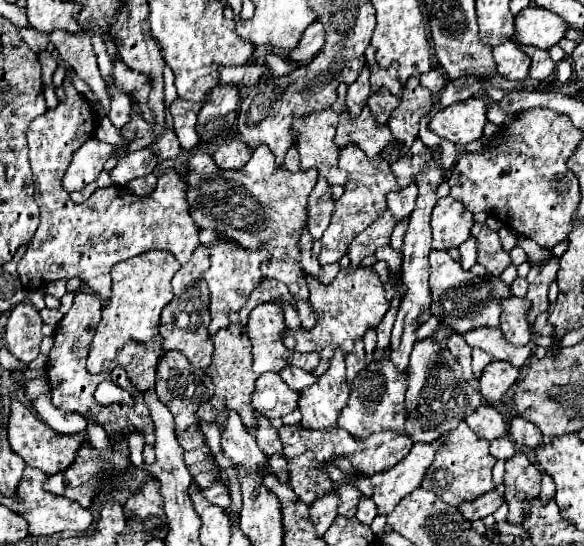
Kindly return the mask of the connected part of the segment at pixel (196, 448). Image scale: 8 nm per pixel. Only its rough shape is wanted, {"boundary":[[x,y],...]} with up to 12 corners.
{"boundary":[[179,351],[161,355],[155,393],[175,417],[185,465],[203,489],[215,481],[203,465],[207,445],[197,429],[205,371]]}

